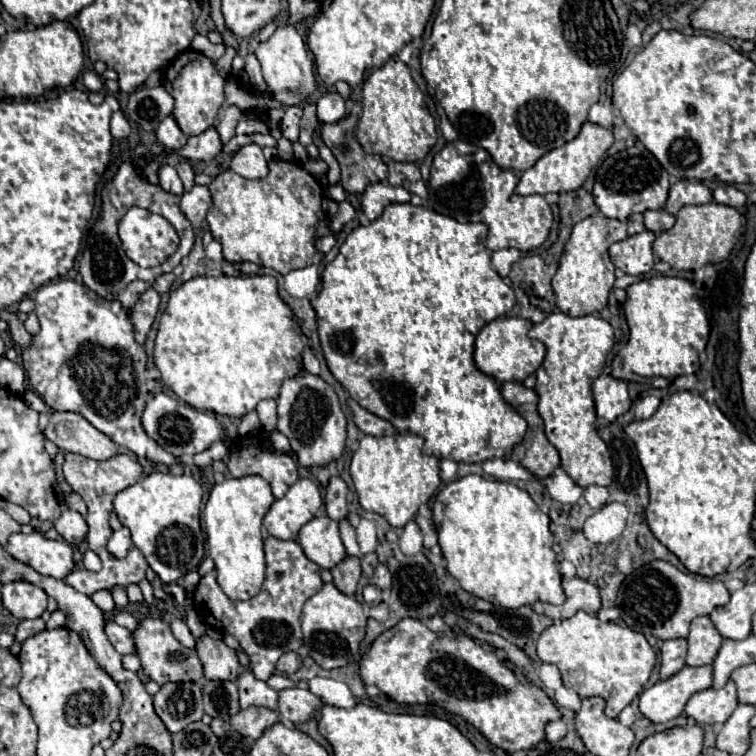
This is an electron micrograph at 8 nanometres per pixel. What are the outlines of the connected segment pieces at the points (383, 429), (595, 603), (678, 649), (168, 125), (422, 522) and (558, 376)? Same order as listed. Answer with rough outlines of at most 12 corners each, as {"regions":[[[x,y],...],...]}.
{"regions":[[[353,398],[347,406],[355,426],[369,436],[389,436],[395,428],[361,408]],[[581,578],[563,580],[561,606],[536,602],[533,610],[552,620],[577,610],[597,614],[601,594]],[[665,640],[661,646],[661,678],[685,666],[687,640]],[[173,116],[159,124],[155,136],[167,150],[187,142]],[[417,516],[425,548],[437,544],[437,528],[431,518]],[[553,312],[529,338],[547,348],[537,409],[561,468],[609,486],[591,384],[613,348],[597,314]]]}

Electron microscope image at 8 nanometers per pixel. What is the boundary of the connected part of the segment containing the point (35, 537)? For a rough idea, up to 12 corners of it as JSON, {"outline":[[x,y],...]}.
{"outline":[[39,532],[13,534],[5,550],[43,576],[75,570],[73,548]]}

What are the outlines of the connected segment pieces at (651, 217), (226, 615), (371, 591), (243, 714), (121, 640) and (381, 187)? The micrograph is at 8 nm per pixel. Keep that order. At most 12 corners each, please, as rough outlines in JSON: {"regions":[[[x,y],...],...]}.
{"regions":[[[647,210],[645,228],[655,234],[669,230],[675,216]],[[265,540],[261,592],[229,600],[207,572],[199,618],[231,634],[267,680],[303,644],[301,608],[323,586],[299,542]],[[369,584],[363,598],[369,606],[381,602],[381,590]],[[247,708],[231,716],[241,736],[257,740],[277,722],[275,710]],[[109,622],[105,626],[119,654],[137,654],[127,628]],[[369,184],[363,192],[363,214],[381,216],[387,204],[411,202],[401,186]]]}

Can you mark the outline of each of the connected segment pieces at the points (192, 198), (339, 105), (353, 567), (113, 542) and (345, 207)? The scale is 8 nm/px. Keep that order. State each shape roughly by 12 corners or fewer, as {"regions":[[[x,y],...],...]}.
{"regions":[[[195,184],[181,196],[181,210],[195,230],[201,228],[211,194]],[[337,92],[317,102],[321,124],[339,122],[345,102]],[[347,556],[333,570],[333,584],[353,596],[361,578],[359,558]],[[123,526],[113,532],[107,548],[115,558],[125,558],[131,534]],[[347,201],[339,202],[331,217],[331,230],[340,232],[347,222],[357,217]]]}

